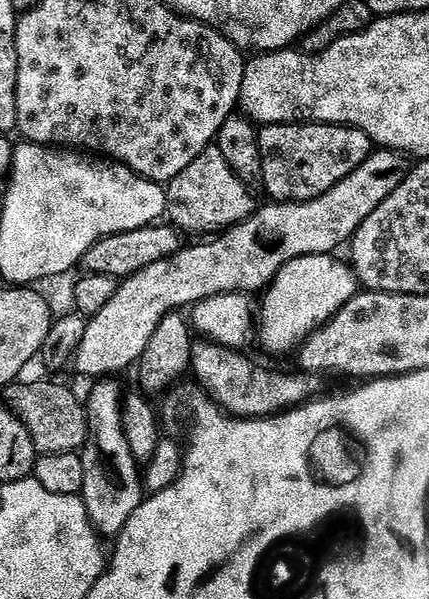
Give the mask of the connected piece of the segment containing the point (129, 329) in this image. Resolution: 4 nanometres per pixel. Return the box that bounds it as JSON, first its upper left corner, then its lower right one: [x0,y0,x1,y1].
[74,150,410,378]

